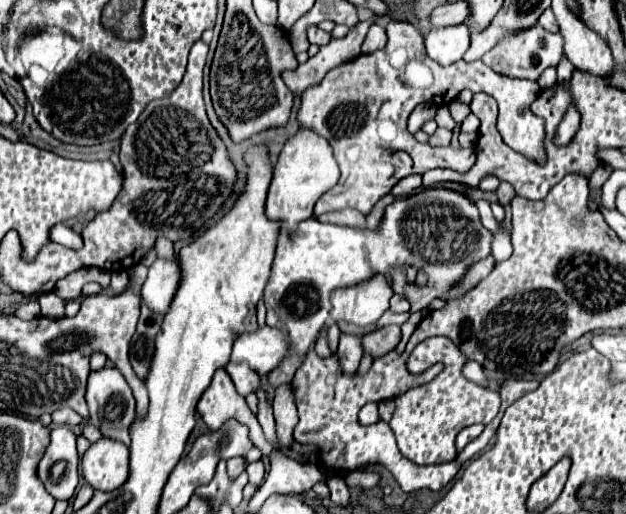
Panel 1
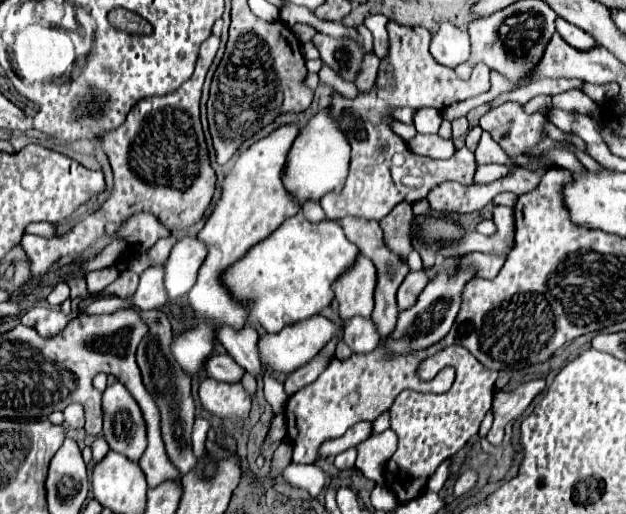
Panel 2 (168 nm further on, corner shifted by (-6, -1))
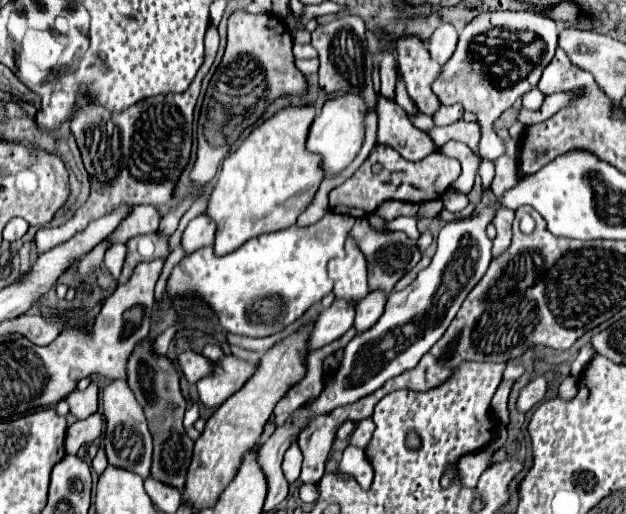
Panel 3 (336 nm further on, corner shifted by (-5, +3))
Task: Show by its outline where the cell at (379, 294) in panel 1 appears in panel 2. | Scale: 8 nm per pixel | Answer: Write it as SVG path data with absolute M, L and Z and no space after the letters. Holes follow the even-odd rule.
M359 254L355 264L333 282L333 290L341 318L371 316L375 292L375 266L371 260Z

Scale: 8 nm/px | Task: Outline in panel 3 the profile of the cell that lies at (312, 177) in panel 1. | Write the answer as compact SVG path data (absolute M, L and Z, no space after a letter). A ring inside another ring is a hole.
M344 94L344 96L326 100L322 110L316 114L316 118L310 126L310 132L308 132L306 148L322 158L324 178L338 176L344 168L348 168L352 164L352 160L360 152L360 146L364 142L364 122L362 120L364 120L366 110L368 108L358 94Z

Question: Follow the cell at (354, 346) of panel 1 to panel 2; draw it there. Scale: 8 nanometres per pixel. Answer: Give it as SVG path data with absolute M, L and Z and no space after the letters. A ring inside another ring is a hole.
M355 316L347 322L343 330L343 342L353 350L353 352L371 352L379 346L381 334L377 332L377 326L371 318Z

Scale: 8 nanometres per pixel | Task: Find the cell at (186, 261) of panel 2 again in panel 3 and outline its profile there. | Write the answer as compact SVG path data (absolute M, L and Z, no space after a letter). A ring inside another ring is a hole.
M200 214L186 226L180 244L186 254L192 254L204 246L214 244L214 232L216 232L214 222L206 214Z

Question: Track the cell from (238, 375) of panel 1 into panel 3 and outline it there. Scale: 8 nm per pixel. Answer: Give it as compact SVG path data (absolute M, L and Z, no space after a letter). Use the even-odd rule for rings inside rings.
M182 352L178 356L178 364L180 364L180 370L182 374L188 378L190 384L196 384L200 378L208 376L212 370L214 370L214 362L208 360L206 356L198 354L198 352Z

